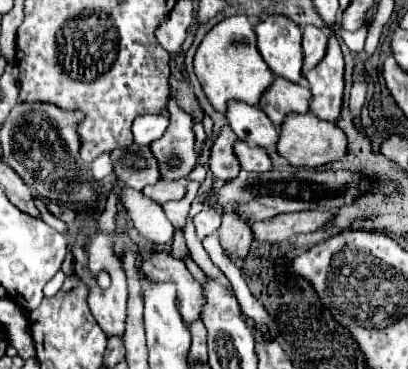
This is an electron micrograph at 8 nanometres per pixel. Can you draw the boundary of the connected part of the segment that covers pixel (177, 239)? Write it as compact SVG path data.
M177 231L173 236L173 246L171 246L171 254L177 256L177 258L183 258L189 254L187 246L185 246L185 238L180 231Z

